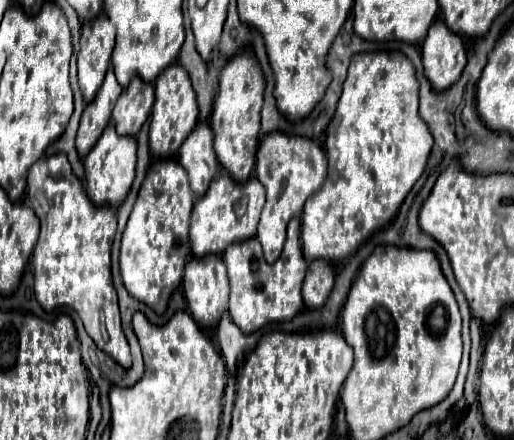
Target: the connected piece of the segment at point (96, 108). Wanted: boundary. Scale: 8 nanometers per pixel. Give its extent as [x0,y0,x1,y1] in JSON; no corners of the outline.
[76,66,122,156]

